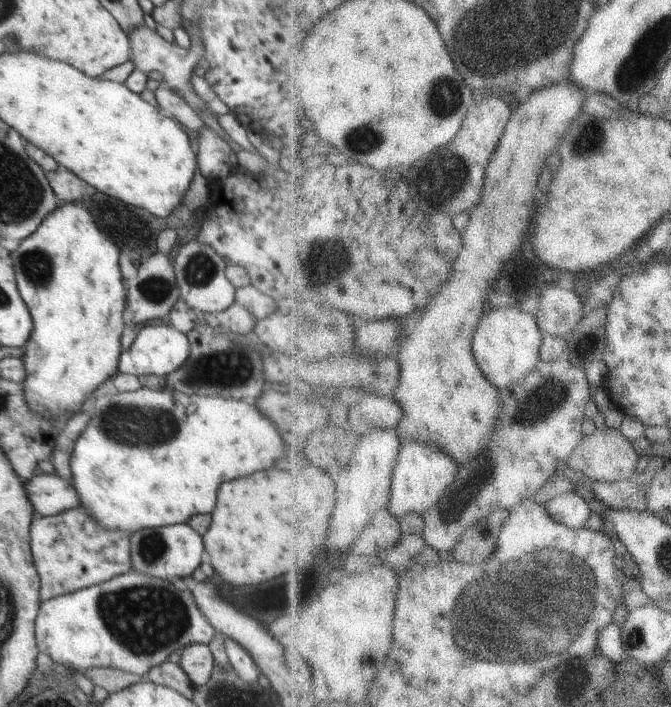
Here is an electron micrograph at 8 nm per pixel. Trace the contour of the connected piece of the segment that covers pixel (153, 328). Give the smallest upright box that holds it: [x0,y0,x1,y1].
[118,324,192,377]

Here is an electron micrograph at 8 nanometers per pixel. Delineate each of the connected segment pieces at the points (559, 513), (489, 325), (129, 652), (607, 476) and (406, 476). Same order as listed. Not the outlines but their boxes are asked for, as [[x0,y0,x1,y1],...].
[[547,491,594,528],[475,307,545,392],[34,568,214,678],[569,424,640,481],[390,440,462,519]]

